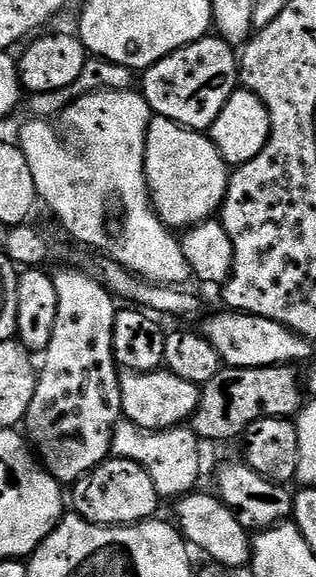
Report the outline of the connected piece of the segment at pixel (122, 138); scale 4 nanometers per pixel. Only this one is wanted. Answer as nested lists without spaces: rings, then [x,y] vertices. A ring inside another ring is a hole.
[[[137,90],[96,91],[71,103],[62,113],[69,131],[68,140],[61,137],[51,122],[30,119],[16,141],[26,155],[37,198],[48,205],[61,227],[78,244],[88,241],[90,248],[100,249],[96,251],[103,251],[123,266],[132,263],[128,261],[135,259],[136,245],[140,245],[142,252],[149,252],[149,261],[140,265],[141,274],[151,275],[155,285],[184,287],[193,280],[190,263],[186,263],[179,240],[168,226],[157,223],[148,198],[145,141],[153,116],[143,94]],[[112,200],[124,208],[124,222],[117,237],[108,234],[108,204]],[[155,269],[156,274],[152,274]]]

